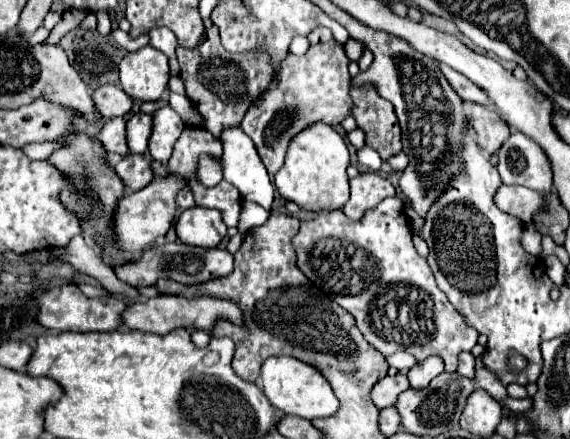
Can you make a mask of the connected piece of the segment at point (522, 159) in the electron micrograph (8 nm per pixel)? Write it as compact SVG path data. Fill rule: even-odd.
M513 130L497 156L497 172L503 184L527 186L541 194L553 192L551 164L545 152L523 132Z

